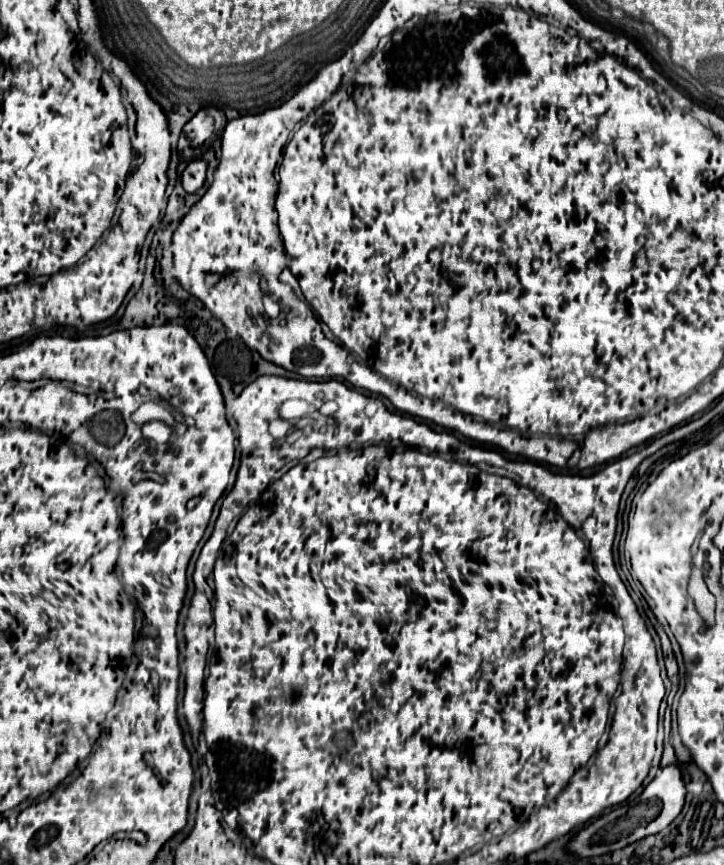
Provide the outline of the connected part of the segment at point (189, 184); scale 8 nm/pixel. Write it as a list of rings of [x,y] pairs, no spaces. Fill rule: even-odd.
[[[196,159],[196,161],[190,161],[188,167],[184,169],[182,173],[182,187],[188,191],[188,193],[196,193],[202,183],[204,183],[204,177],[206,177],[206,163]]]

